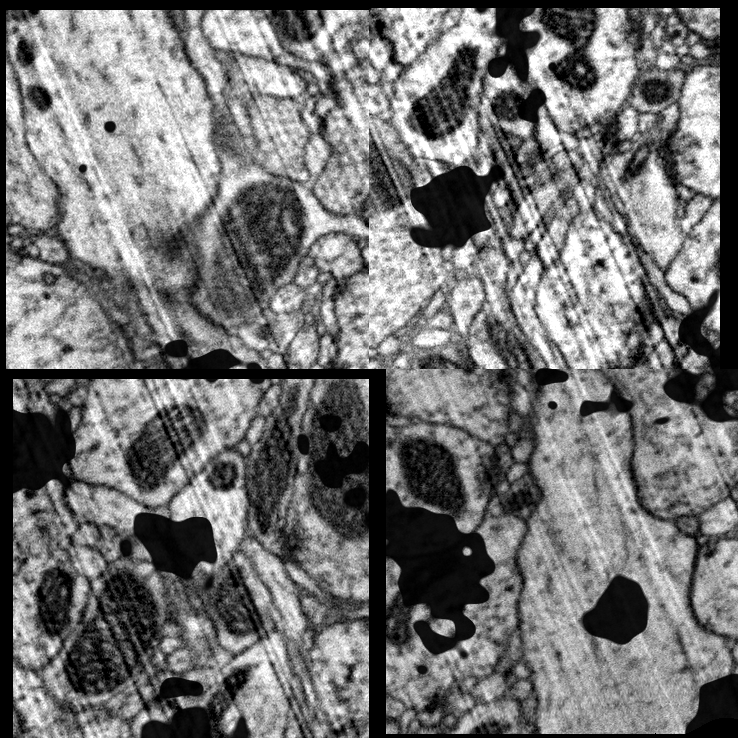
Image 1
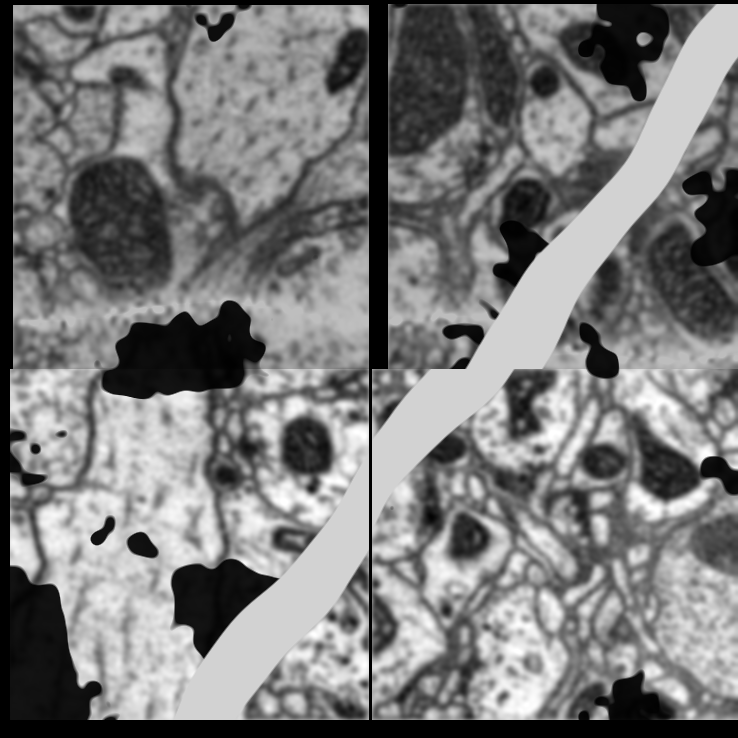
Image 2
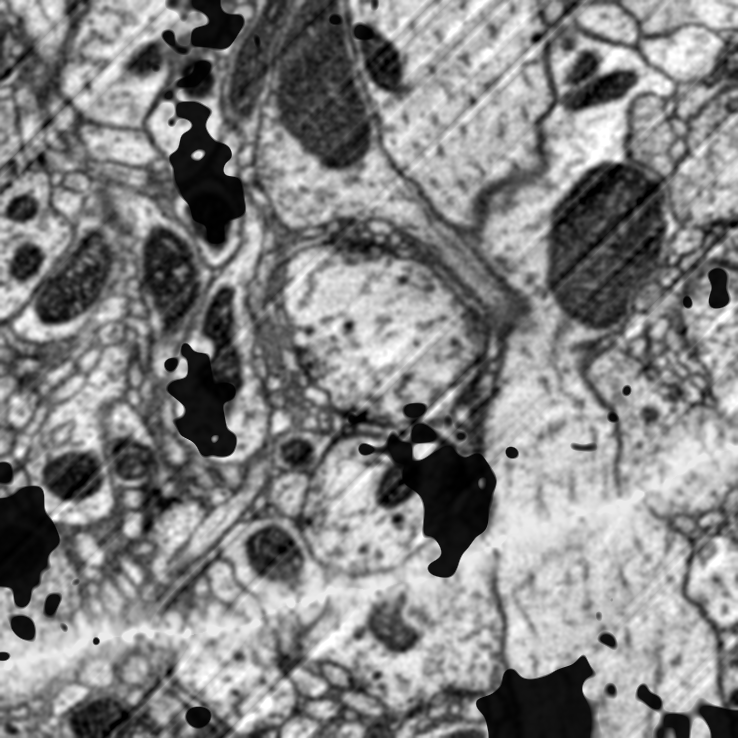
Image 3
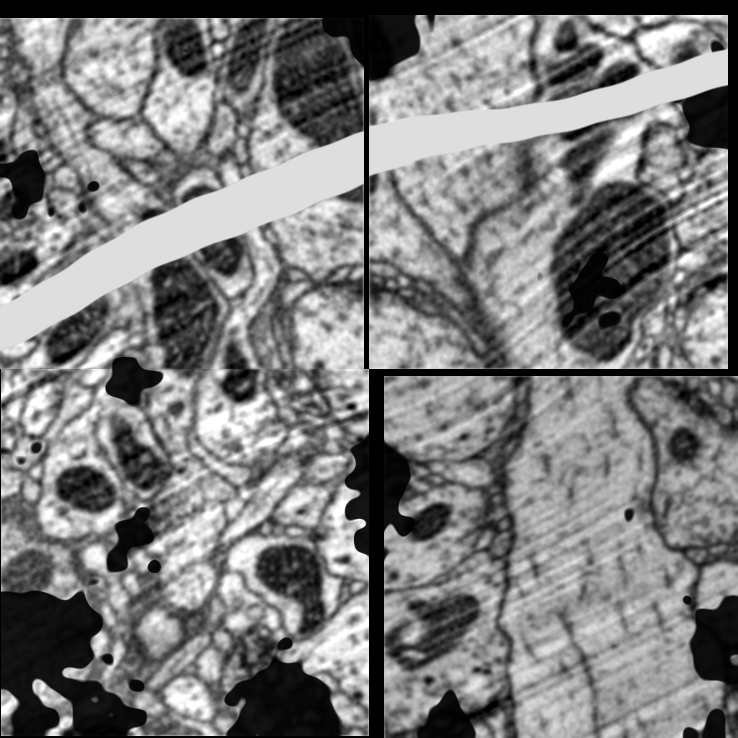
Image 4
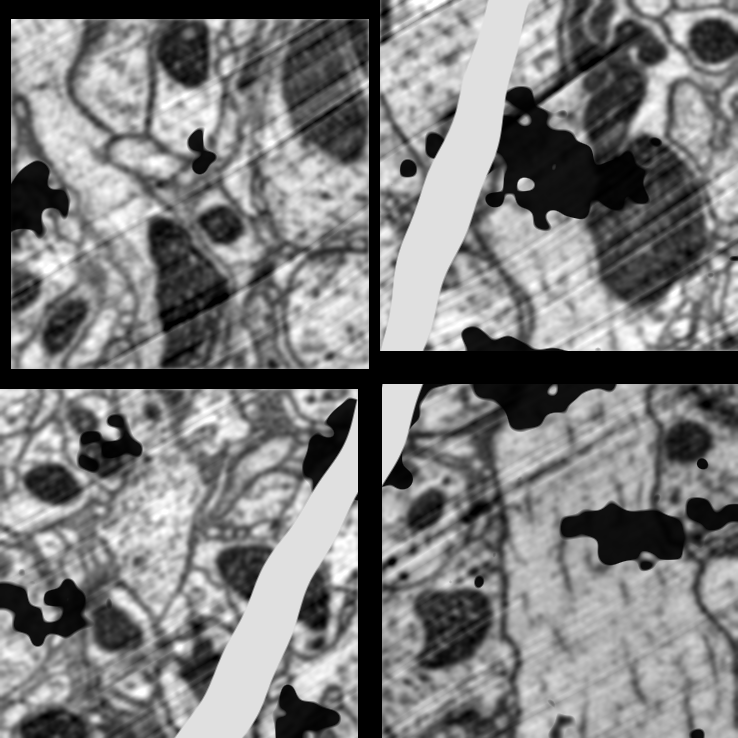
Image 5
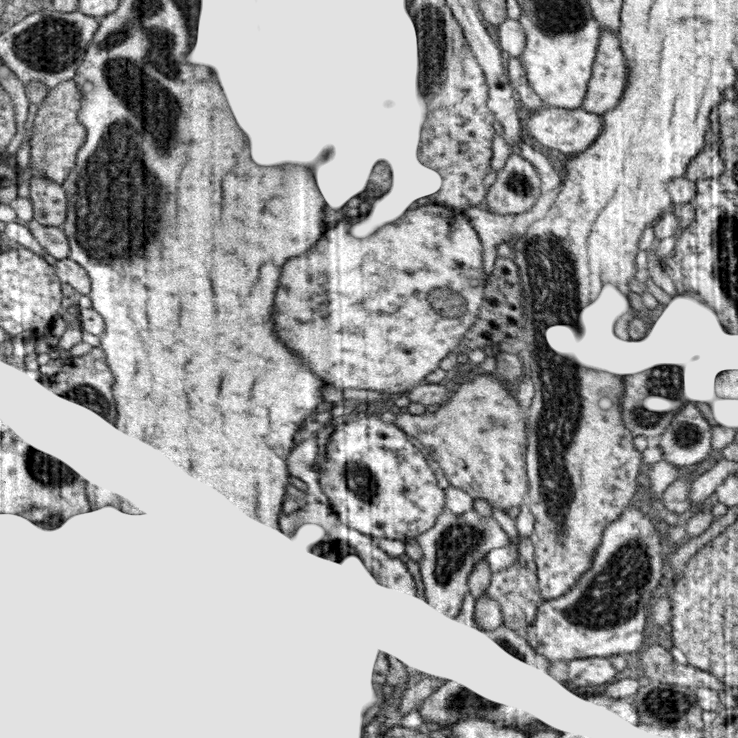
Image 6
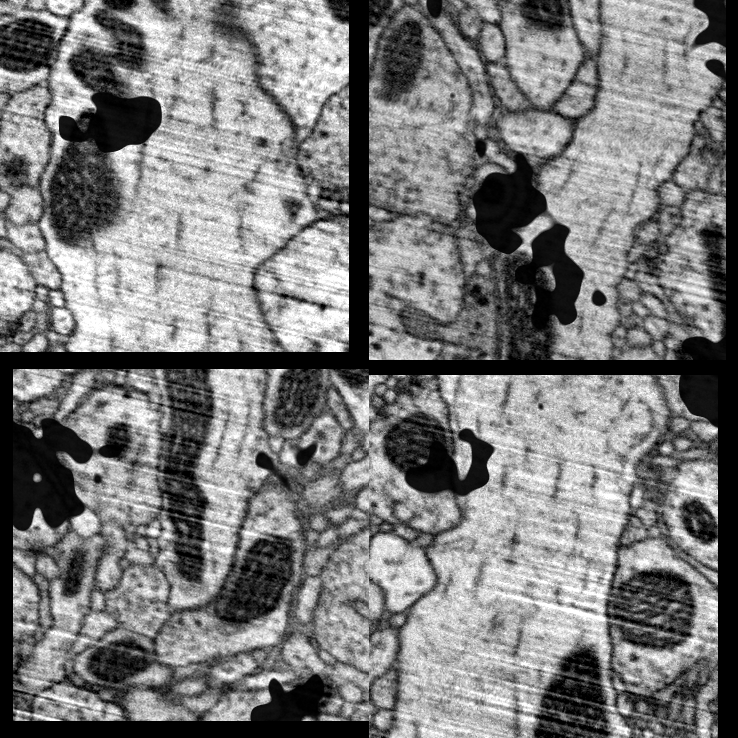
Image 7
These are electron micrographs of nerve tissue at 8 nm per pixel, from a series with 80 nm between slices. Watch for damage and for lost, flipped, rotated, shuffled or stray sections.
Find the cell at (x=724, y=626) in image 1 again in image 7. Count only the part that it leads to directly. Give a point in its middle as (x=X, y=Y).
(x=402, y=569)

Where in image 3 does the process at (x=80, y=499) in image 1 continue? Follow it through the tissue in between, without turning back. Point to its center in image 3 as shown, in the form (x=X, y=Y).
(x=107, y=144)

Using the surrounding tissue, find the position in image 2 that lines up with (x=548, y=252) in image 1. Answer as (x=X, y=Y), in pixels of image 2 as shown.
(x=551, y=609)

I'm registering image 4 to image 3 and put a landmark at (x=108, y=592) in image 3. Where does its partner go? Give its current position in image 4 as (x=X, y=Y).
(x=126, y=608)

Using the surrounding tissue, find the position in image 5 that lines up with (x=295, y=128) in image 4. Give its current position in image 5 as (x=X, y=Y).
(x=305, y=146)

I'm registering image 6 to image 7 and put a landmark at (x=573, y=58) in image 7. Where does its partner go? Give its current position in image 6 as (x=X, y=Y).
(x=593, y=53)

